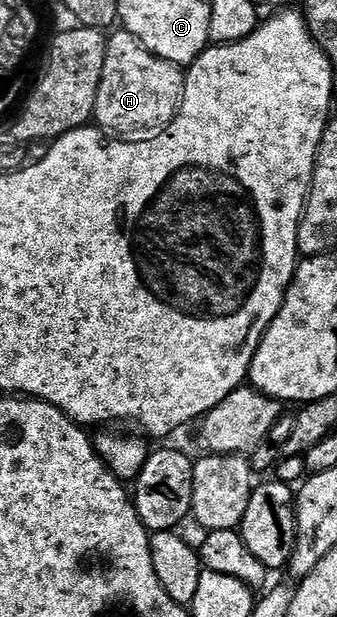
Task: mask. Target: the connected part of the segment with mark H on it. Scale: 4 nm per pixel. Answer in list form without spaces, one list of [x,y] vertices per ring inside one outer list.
[[[113,29],[107,39],[106,64],[102,68],[102,84],[98,84],[95,125],[125,142],[154,140],[154,136],[162,136],[180,110],[185,71],[150,52],[128,30]]]

